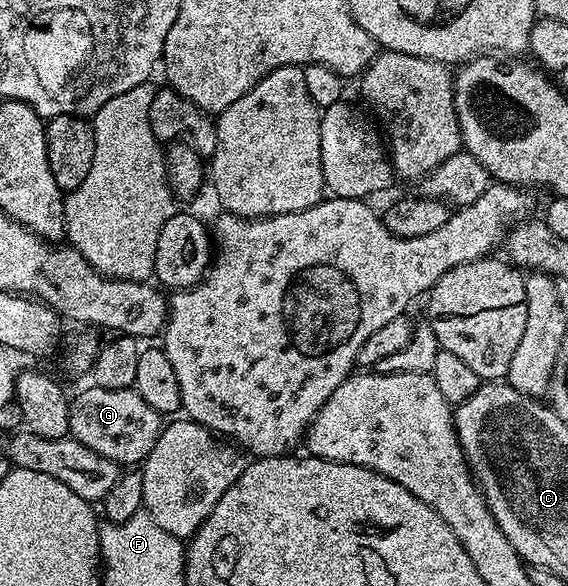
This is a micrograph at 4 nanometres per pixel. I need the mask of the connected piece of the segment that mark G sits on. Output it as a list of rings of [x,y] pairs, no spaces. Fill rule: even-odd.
[[[88,385],[85,391],[80,391],[70,399],[70,425],[68,435],[78,440],[86,449],[94,449],[94,453],[102,453],[110,461],[121,465],[140,465],[158,441],[162,428],[162,417],[142,397],[138,397],[135,389],[123,387],[122,389],[106,389],[95,385]]]

